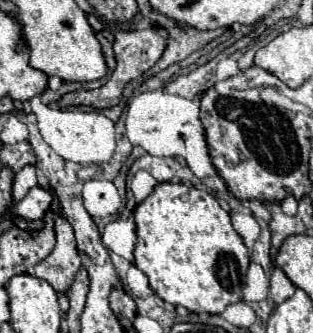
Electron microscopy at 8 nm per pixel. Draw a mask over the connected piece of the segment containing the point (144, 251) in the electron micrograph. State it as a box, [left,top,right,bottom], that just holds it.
[133,184,249,314]

